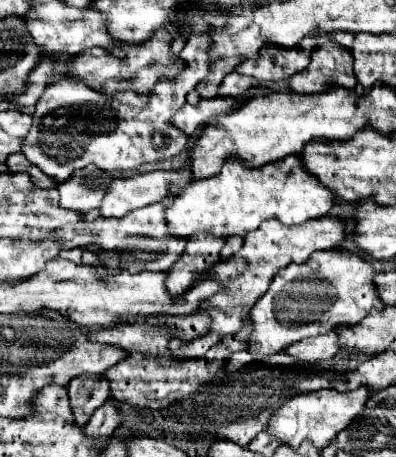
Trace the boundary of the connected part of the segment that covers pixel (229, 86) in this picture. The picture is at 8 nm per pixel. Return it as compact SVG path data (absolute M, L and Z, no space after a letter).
M231 72L223 78L221 86L219 86L219 96L233 96L233 98L239 98L239 96L245 96L253 86L253 80L247 78L247 76L241 76L239 72Z

